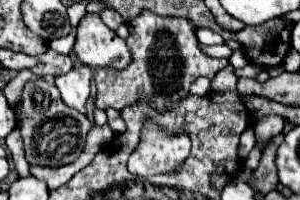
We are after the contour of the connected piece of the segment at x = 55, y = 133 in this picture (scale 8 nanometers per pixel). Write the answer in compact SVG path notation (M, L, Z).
M39 79L37 83L27 83L23 89L23 97L17 107L17 113L21 119L25 157L31 165L61 167L61 165L73 163L81 155L91 123L81 113L75 113L75 109L63 105L55 85L47 83L45 79Z

